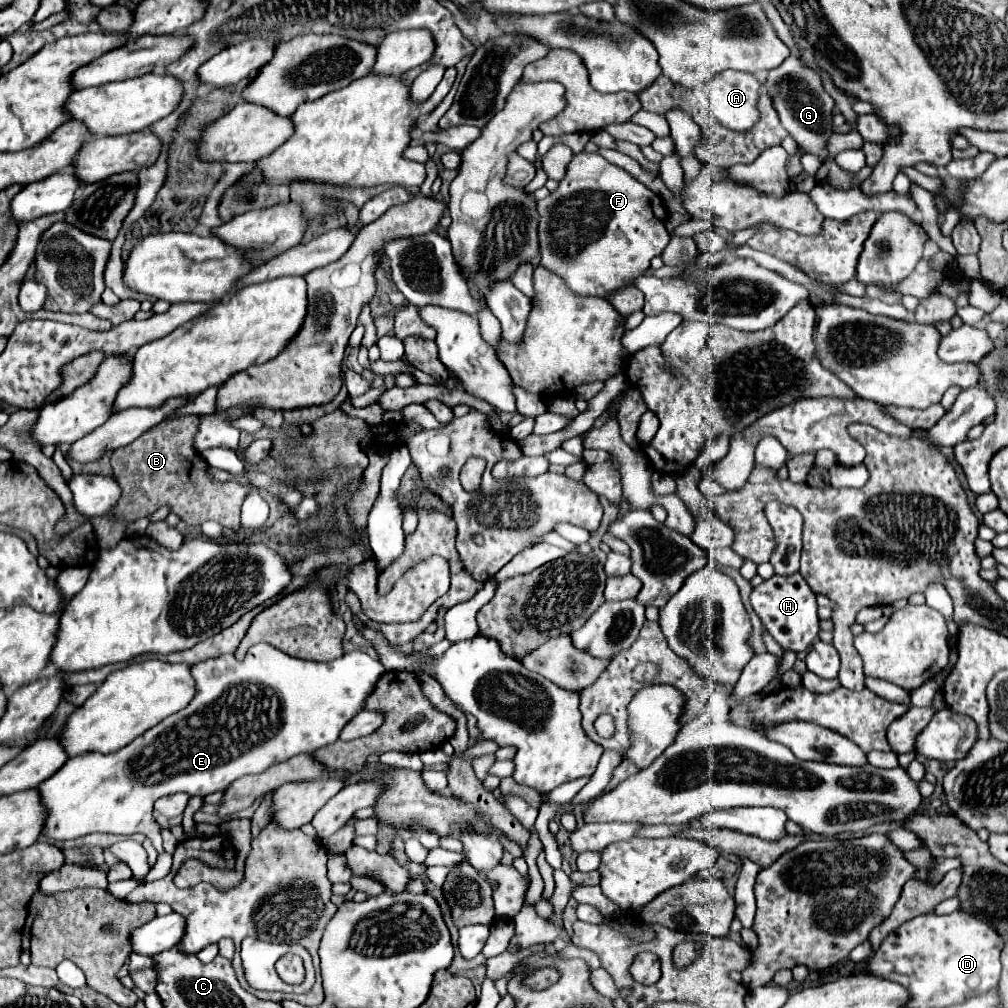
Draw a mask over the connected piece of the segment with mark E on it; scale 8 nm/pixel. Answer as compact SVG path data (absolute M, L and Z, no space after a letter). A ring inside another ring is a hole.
M257 643L249 649L245 661L237 661L233 655L221 655L193 665L191 673L197 681L197 695L183 711L163 719L159 725L115 753L103 755L91 751L69 759L61 771L39 785L43 803L49 811L43 827L45 837L65 841L89 833L143 833L153 841L155 849L163 853L161 825L153 819L153 803L159 797L173 795L177 791L205 797L209 793L223 791L243 775L261 773L273 763L335 743L341 729L363 709L367 695L373 693L373 687L385 673L385 667L363 651L345 653L341 659L331 663L315 663L275 651L269 643Z

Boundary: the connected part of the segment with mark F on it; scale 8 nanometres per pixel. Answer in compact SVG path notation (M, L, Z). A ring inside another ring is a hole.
M577 153L565 171L565 177L559 181L559 187L551 191L549 197L537 201L537 213L537 233L541 241L539 265L559 275L565 285L581 297L607 297L621 287L633 285L633 281L649 269L649 261L655 255L661 255L669 243L669 233L663 223L667 217L663 199L597 153Z

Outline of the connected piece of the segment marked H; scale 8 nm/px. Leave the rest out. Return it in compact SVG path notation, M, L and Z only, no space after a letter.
M795 573L789 577L773 575L771 579L763 581L759 587L753 589L751 605L753 605L755 613L759 615L761 623L769 629L769 633L775 637L775 641L783 649L791 649L795 653L807 651L819 635L819 617L817 617L815 593L809 589L809 585L801 577L801 573Z

